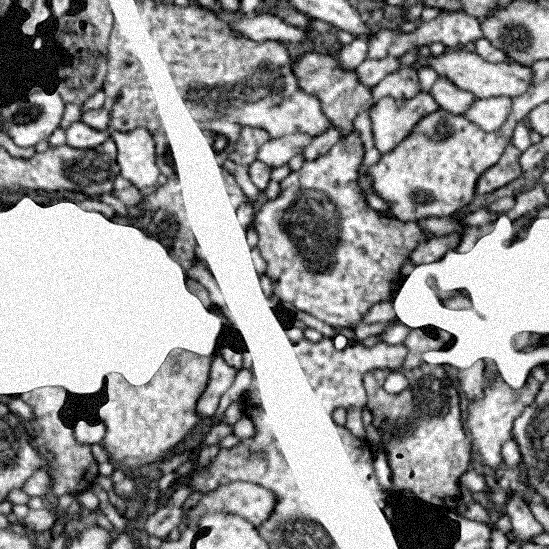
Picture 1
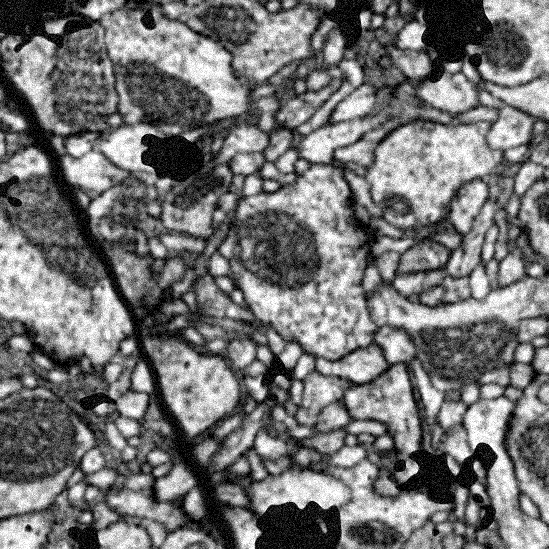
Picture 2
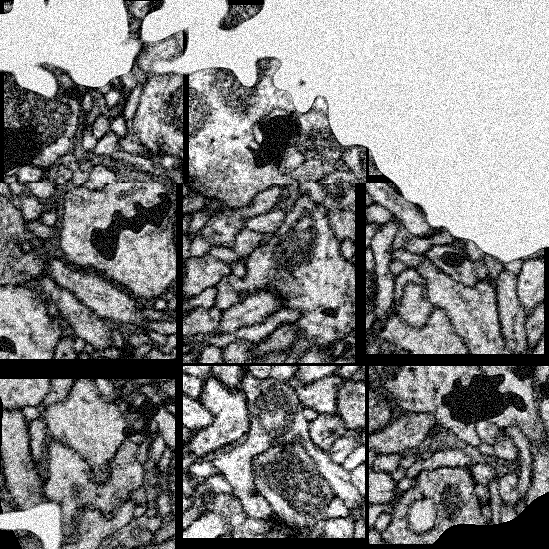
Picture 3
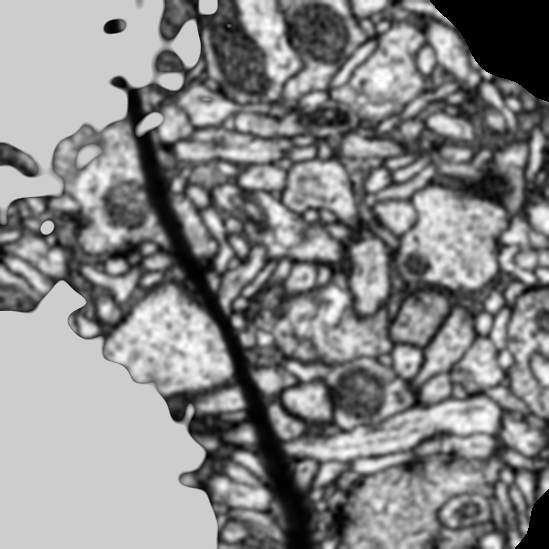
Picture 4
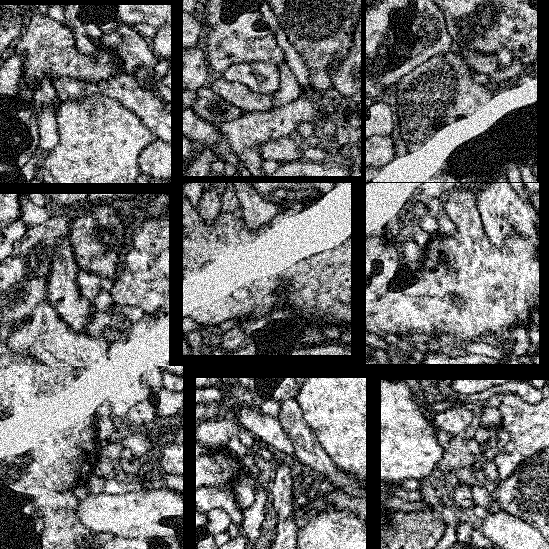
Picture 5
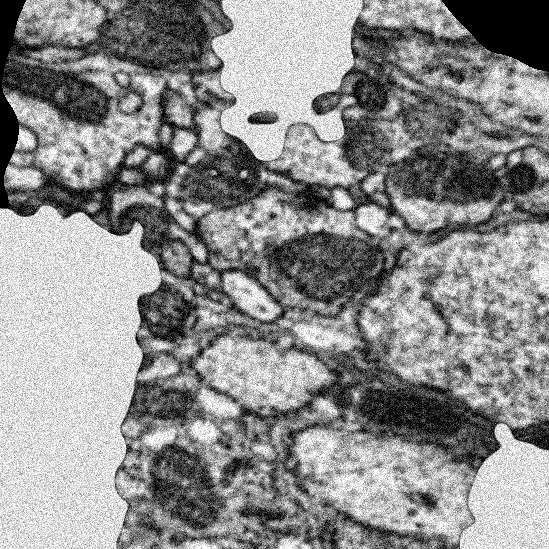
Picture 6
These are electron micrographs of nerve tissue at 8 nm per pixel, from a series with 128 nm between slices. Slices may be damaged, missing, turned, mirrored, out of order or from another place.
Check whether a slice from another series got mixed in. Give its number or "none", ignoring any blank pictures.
6

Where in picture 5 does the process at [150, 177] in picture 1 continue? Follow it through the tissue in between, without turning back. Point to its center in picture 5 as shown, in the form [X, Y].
[375, 120]

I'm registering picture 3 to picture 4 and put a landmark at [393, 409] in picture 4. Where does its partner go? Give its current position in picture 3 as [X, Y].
[286, 451]

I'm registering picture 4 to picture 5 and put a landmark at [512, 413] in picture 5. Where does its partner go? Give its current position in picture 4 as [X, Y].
[73, 266]

